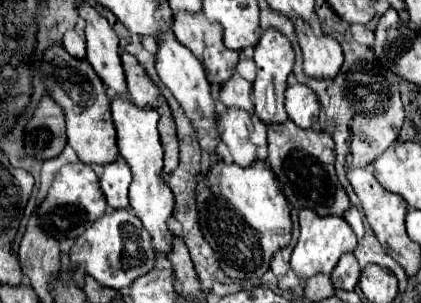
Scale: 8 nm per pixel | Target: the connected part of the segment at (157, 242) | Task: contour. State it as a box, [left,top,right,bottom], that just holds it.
[112,98,174,256]

